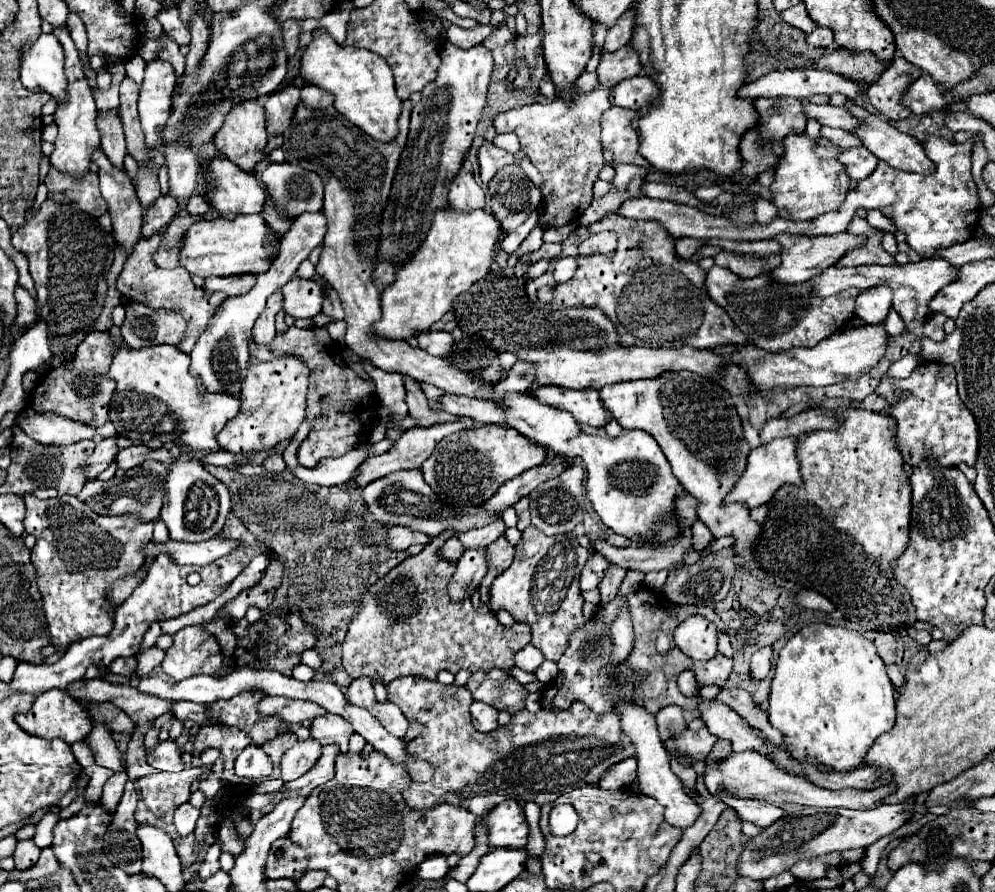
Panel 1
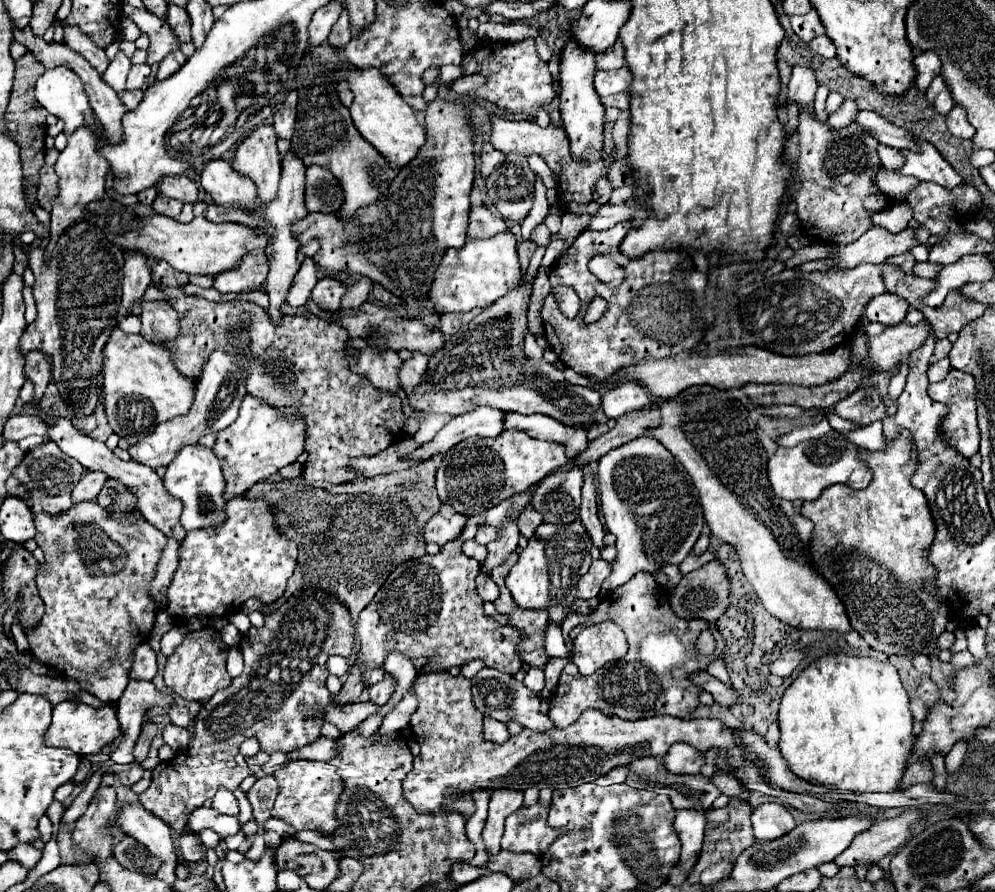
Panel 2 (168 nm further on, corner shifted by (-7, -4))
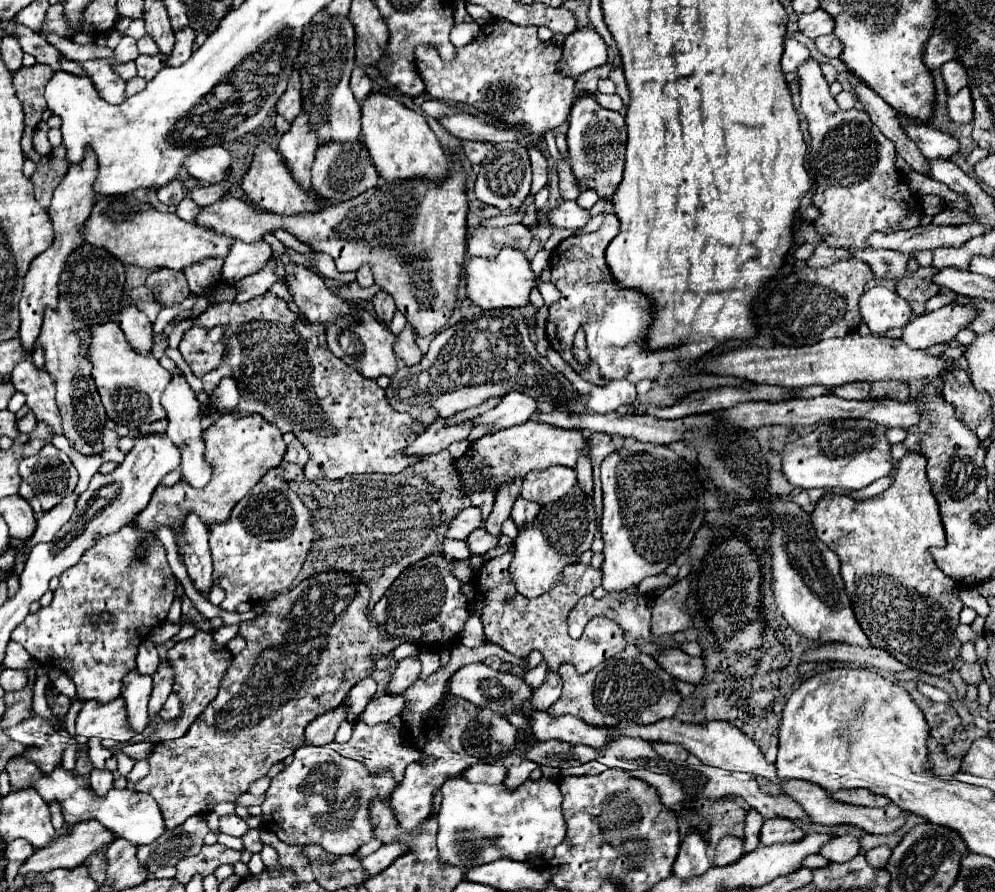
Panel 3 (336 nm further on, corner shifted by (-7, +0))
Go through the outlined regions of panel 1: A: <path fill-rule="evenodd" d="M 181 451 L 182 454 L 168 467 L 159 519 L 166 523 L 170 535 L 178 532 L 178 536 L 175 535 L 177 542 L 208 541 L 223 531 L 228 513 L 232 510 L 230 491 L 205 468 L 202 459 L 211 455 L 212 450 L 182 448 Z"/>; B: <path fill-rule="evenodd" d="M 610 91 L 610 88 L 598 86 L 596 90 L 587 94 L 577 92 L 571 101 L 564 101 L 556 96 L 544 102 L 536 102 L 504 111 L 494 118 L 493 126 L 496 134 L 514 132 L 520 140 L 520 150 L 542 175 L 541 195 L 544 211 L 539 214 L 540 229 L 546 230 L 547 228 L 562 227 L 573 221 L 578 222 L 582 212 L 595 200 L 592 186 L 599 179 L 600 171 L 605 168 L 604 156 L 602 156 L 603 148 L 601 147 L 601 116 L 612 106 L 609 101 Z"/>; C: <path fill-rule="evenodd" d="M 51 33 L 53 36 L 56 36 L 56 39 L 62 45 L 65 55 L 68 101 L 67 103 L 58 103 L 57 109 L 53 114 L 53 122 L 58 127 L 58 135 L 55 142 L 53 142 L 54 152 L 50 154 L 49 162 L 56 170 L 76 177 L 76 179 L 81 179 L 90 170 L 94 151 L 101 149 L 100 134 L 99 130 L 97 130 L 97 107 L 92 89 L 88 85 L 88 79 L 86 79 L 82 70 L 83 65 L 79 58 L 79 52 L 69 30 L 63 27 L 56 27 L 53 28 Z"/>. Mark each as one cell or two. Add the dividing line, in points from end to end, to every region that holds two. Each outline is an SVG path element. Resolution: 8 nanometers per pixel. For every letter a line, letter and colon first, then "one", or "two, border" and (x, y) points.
A: one
B: one
C: one

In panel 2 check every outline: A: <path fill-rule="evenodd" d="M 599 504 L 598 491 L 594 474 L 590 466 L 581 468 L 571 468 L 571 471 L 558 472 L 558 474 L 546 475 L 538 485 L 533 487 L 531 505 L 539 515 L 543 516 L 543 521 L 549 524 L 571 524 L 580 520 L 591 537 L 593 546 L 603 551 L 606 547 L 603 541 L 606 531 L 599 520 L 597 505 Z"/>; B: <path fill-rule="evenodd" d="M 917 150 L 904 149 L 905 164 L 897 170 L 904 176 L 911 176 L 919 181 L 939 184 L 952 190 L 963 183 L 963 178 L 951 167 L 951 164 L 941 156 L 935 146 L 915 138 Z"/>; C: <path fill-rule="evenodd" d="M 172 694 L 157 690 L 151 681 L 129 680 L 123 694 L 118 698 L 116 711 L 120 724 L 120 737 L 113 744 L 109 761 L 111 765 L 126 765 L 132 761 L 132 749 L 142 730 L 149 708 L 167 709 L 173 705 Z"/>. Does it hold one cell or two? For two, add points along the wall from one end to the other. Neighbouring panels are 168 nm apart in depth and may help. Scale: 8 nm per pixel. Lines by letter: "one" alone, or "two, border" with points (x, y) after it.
A: two, border (582, 469), (581, 501), (577, 509), (579, 519)
B: one
C: one

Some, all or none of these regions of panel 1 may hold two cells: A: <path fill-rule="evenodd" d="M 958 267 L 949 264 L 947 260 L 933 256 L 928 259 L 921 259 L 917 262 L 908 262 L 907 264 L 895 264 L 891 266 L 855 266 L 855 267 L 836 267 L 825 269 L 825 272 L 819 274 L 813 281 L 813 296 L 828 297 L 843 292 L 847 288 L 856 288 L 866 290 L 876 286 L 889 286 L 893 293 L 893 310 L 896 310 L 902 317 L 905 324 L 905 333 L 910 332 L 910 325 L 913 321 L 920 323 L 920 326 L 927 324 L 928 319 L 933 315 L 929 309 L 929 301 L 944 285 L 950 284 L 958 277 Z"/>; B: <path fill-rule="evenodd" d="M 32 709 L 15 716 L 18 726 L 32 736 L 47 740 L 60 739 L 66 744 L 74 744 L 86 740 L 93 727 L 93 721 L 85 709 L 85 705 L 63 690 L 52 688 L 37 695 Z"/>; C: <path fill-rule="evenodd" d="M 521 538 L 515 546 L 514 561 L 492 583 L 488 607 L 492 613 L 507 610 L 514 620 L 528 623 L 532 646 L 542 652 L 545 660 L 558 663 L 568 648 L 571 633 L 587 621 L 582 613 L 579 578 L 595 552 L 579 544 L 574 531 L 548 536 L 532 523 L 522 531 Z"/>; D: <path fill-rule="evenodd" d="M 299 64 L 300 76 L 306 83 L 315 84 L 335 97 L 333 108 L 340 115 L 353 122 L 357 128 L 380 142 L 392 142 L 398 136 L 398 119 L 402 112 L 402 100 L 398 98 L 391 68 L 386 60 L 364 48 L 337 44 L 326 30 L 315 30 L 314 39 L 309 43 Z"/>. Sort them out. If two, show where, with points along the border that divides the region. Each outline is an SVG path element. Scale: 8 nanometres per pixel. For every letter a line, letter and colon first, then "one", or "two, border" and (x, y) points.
A: one
B: one
C: one
D: one

